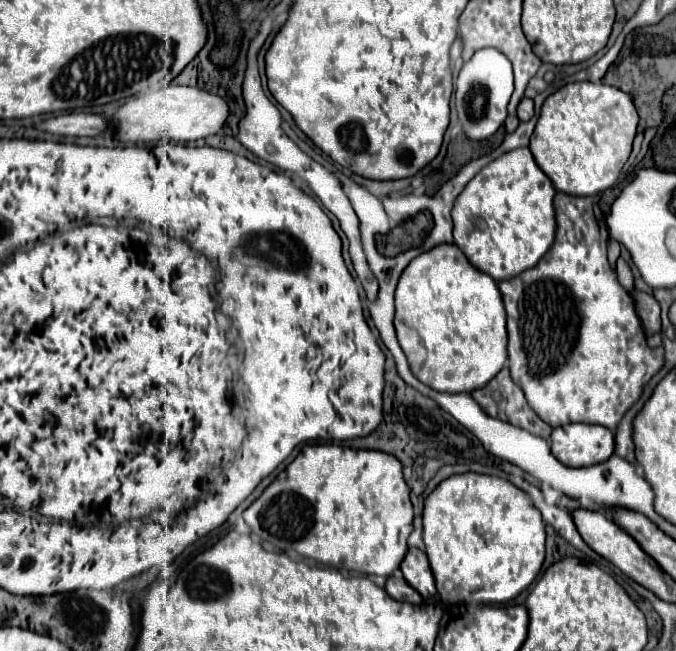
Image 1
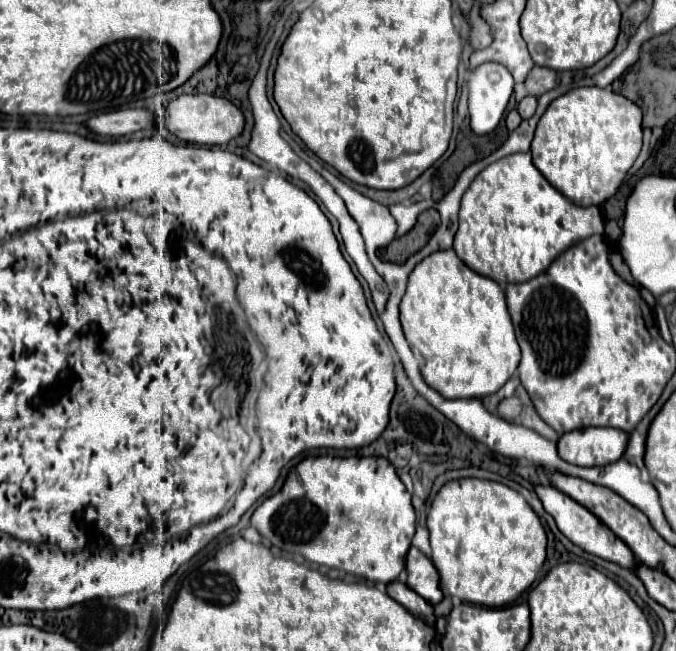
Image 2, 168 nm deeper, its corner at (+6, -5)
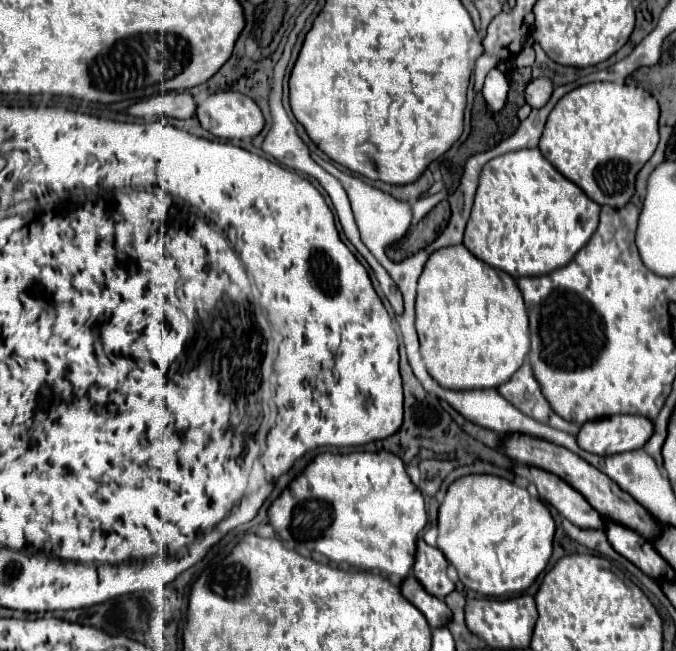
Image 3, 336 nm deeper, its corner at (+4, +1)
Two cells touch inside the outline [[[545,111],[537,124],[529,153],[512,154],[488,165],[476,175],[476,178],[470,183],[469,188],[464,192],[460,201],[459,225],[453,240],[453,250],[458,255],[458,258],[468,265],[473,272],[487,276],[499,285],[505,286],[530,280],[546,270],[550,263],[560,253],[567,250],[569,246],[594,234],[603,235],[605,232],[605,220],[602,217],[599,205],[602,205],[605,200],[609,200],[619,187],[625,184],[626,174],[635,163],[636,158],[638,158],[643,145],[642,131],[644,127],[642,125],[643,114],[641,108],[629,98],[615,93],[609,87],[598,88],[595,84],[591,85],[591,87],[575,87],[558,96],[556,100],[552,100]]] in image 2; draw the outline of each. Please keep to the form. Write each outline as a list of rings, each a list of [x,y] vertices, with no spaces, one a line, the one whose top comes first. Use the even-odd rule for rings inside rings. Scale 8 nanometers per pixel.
[[[593,84],[591,87],[575,87],[570,89],[565,94],[558,96],[556,100],[552,100],[545,111],[546,112],[542,114],[542,117],[537,124],[537,128],[535,130],[535,134],[533,136],[529,150],[534,166],[536,166],[538,171],[542,173],[542,176],[544,176],[544,178],[550,182],[551,186],[554,186],[558,192],[561,192],[565,198],[568,198],[568,200],[573,202],[573,204],[576,204],[576,206],[591,207],[602,205],[605,200],[609,200],[612,197],[612,195],[619,189],[619,187],[625,184],[624,181],[626,174],[635,163],[636,158],[638,158],[639,152],[641,152],[640,150],[643,145],[642,131],[644,128],[642,125],[643,114],[641,108],[629,98],[615,93],[611,88],[598,88],[595,84]]]
[[[517,153],[488,165],[476,175],[464,192],[460,201],[459,225],[453,240],[453,250],[473,272],[505,286],[538,276],[569,246],[594,234],[603,235],[604,224],[599,205],[576,206],[542,176],[534,166],[531,153]]]

